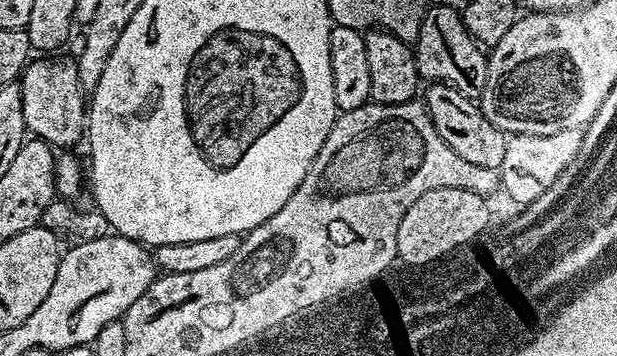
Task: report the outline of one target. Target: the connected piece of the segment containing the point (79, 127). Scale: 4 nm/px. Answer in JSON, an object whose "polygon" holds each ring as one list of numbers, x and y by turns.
{"polygon":[[66,56,32,60,24,69,20,80,21,111,26,130,59,149,74,148,73,145,84,138,87,126,87,101,83,88,78,83,78,62,72,56]]}

